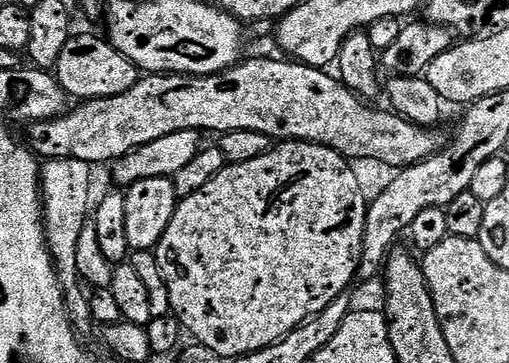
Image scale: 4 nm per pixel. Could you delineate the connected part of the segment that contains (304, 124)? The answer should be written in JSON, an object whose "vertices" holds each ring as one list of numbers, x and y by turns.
{"vertices":[[291,58,279,59,245,59,234,67,227,68,225,72,209,76,145,75,134,86,130,86,126,94,118,94,105,100,85,100,76,106,76,110,74,108,66,112,57,120,41,123,39,128,44,137,40,140,40,150,46,158,74,157,99,166,108,166,146,146,146,142,166,138,166,134,178,134,178,130,194,130,204,134,258,130,258,134,266,134,280,142,305,140,311,144,321,144,334,149,349,162,381,160,394,168,393,170,401,170,430,159,444,148,446,137,444,138,443,131,418,126,392,110,383,112,380,108,371,108,368,105,371,103,357,96,335,75,327,76,329,73,325,69,311,68,308,64]]}

